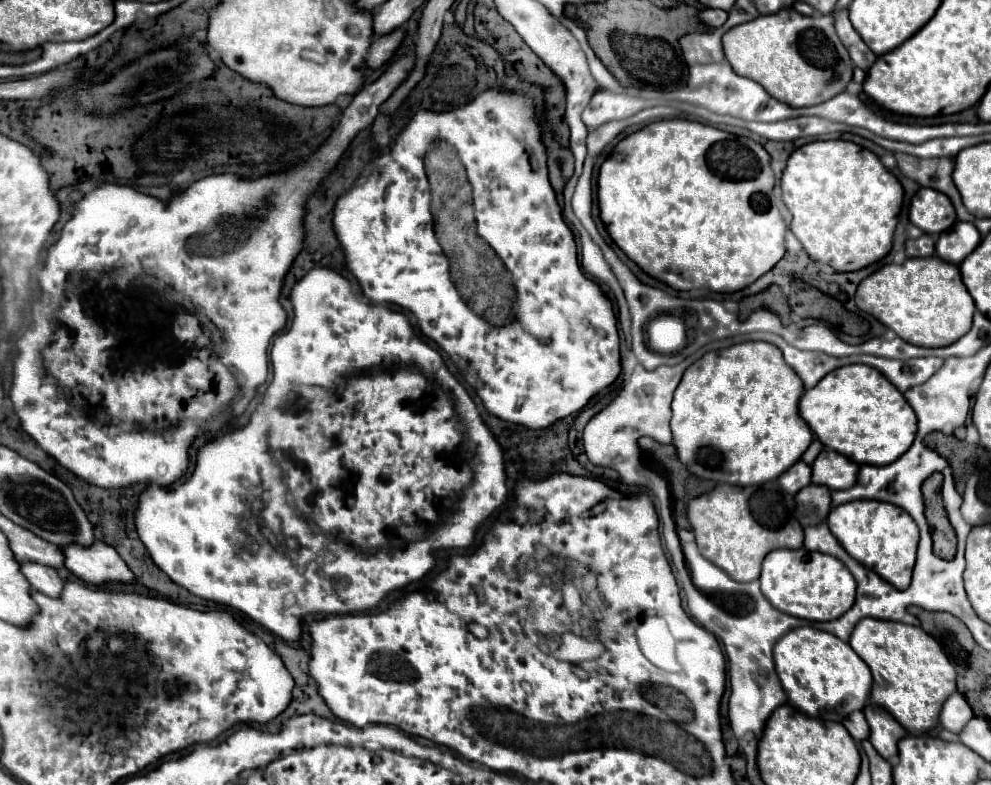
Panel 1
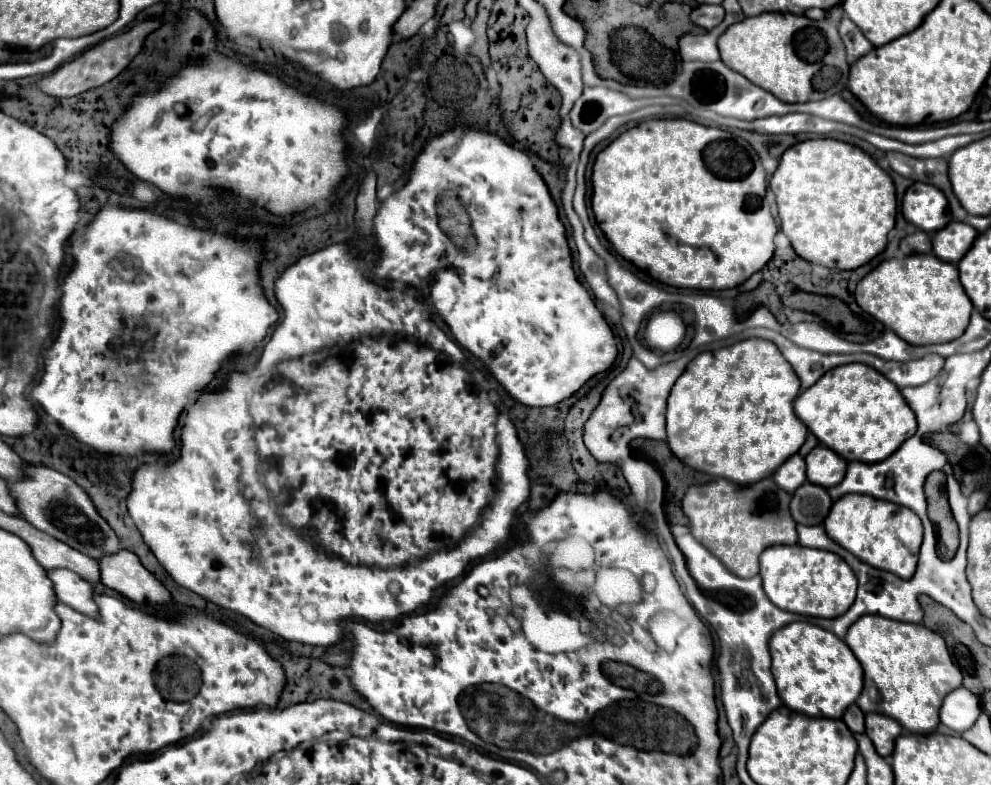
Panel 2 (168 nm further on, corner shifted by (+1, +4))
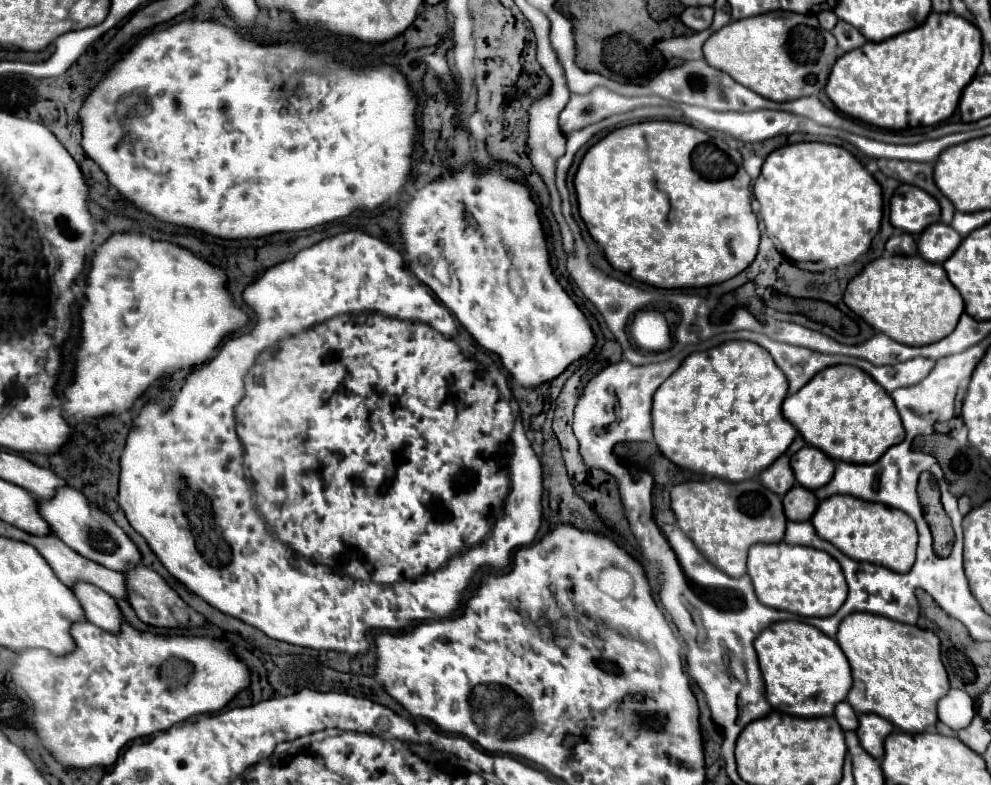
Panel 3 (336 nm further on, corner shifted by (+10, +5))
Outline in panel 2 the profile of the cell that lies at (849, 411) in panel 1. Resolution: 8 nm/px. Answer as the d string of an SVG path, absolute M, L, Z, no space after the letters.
M850 363L824 373L824 377L820 377L820 381L812 385L812 389L806 389L796 397L794 411L796 417L816 435L822 445L836 451L846 461L880 463L916 433L916 415L900 395L900 389L876 369L864 363Z

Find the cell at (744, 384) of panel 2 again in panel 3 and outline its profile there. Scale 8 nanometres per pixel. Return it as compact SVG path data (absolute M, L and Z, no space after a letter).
M729 340L721 346L715 346L707 352L693 352L689 354L683 364L677 368L677 372L673 372L655 392L653 396L653 434L655 434L655 442L659 446L659 450L663 452L665 458L669 458L673 464L697 472L697 474L709 474L727 482L743 482L749 478L759 476L767 466L771 466L781 454L785 454L785 450L789 448L789 444L793 442L797 430L785 420L785 416L781 414L781 404L787 396L787 378L783 376L783 372L779 372L779 368L775 368L775 362L771 360L771 356L767 356L767 350L761 348L755 342L739 342L739 340Z

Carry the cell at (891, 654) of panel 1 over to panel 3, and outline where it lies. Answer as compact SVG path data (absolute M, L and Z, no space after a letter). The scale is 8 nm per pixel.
M849 614L837 632L837 642L845 652L851 672L853 672L853 688L847 696L847 702L855 708L855 712L875 712L885 720L891 720L899 730L917 734L927 732L937 722L937 700L949 692L949 676L939 656L939 638L931 630L921 630L917 626L907 626L903 622L893 622L885 616L877 614Z

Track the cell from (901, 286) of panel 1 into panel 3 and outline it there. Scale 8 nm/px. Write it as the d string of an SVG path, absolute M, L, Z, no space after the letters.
M891 256L869 262L847 290L845 304L875 330L907 346L923 346L949 336L965 310L959 290L947 280L941 264L925 262L921 256Z

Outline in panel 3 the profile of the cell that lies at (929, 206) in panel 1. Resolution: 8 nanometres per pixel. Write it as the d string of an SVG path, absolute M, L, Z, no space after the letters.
M901 184L891 198L891 224L909 234L921 234L923 228L939 220L939 202L911 184Z

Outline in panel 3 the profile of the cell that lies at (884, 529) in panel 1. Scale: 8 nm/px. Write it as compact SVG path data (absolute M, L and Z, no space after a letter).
M831 496L823 500L811 518L817 534L837 546L849 558L859 562L871 562L905 574L915 562L917 528L915 522L901 510L893 510L885 504L859 500L853 496Z

